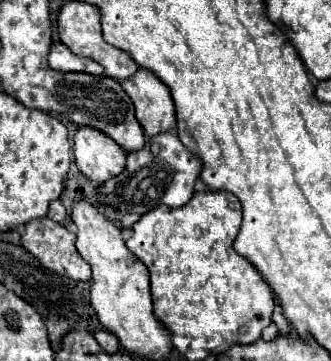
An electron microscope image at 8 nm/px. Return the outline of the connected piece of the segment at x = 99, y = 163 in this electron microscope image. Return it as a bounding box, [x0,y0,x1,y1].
[73,126,125,184]

